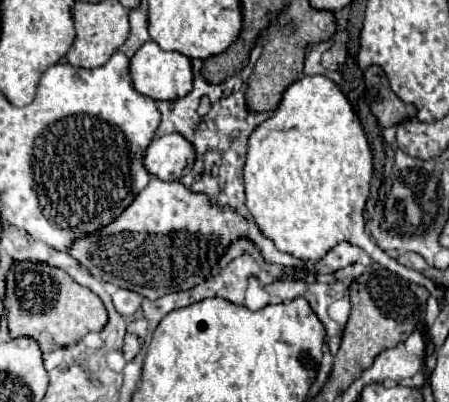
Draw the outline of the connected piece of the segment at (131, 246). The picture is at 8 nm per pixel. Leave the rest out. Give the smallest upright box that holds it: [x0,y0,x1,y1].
[69,178,375,300]

